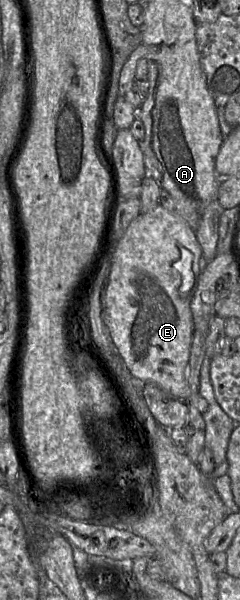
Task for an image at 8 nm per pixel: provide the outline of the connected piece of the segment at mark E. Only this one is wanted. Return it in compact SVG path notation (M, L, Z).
M160 204L152 211L138 215L110 254L111 269L103 320L111 338L132 375L143 382L155 383L181 400L187 400L191 395L187 383L187 364L194 331L190 303L200 275L199 261L202 256L195 231Z

